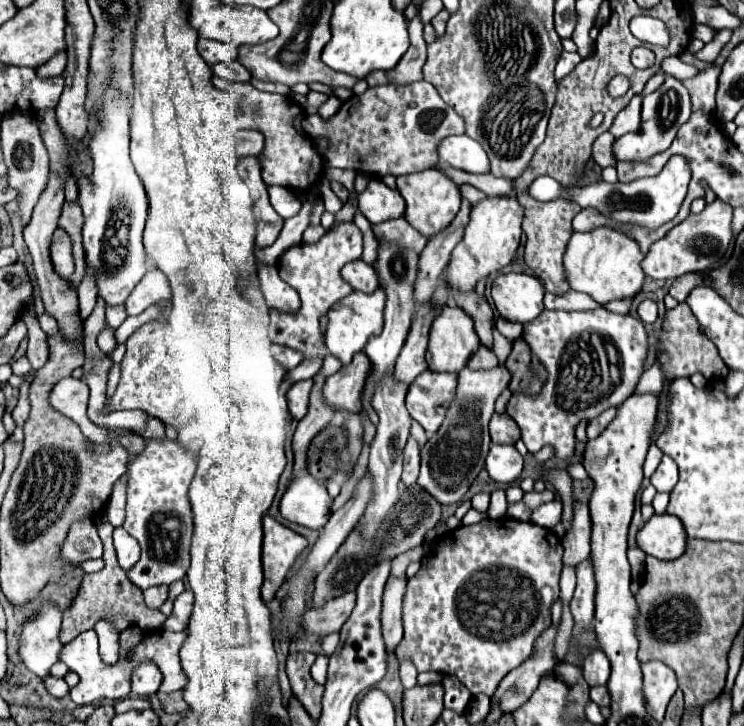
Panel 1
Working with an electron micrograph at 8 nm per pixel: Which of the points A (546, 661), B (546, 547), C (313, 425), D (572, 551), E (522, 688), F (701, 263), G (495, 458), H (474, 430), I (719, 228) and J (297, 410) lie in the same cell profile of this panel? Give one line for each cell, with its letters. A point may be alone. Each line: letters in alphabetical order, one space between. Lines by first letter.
A E
B
C
D
F I
G
H
J

